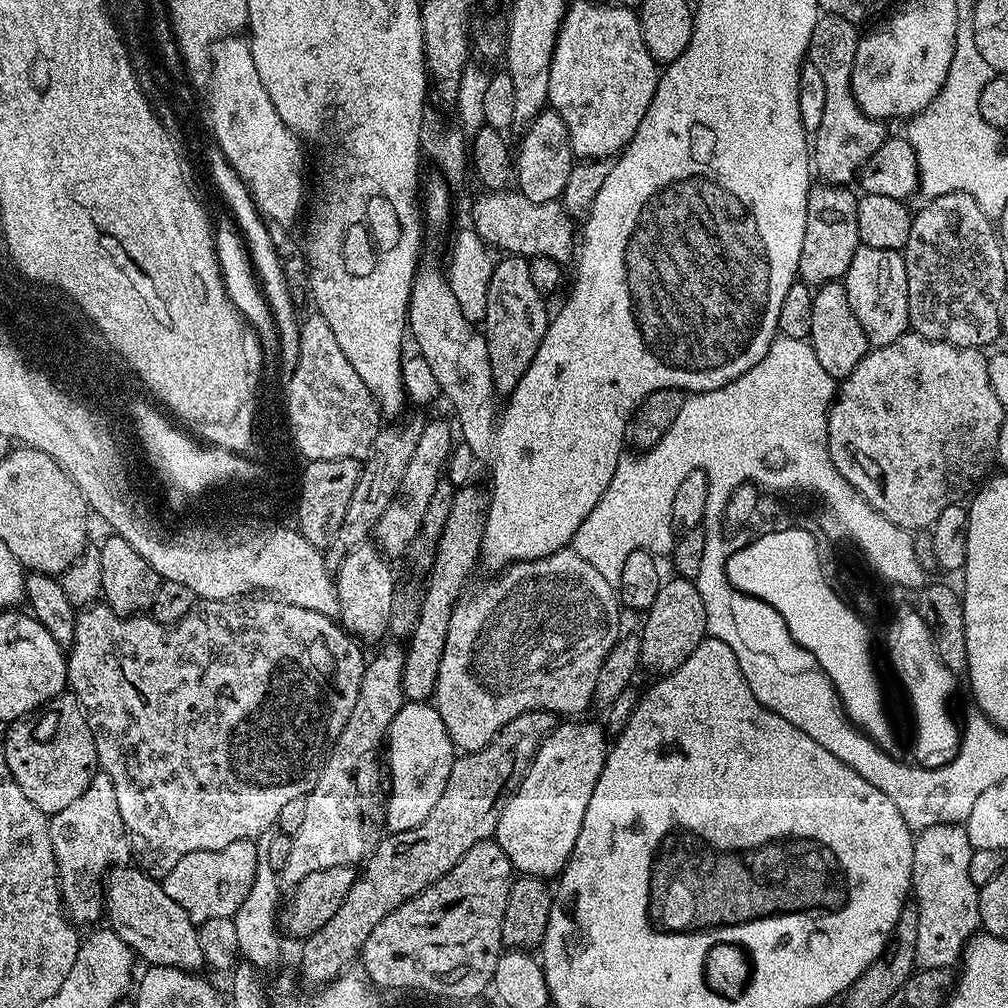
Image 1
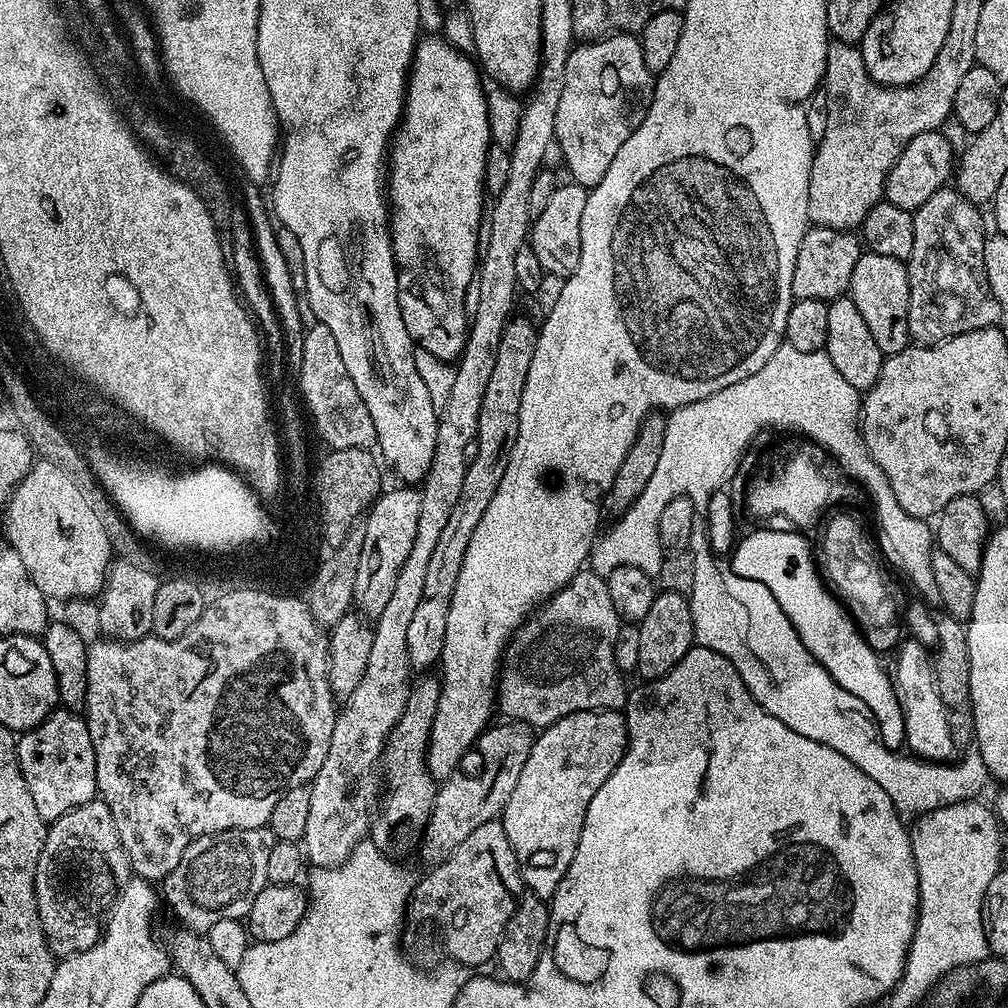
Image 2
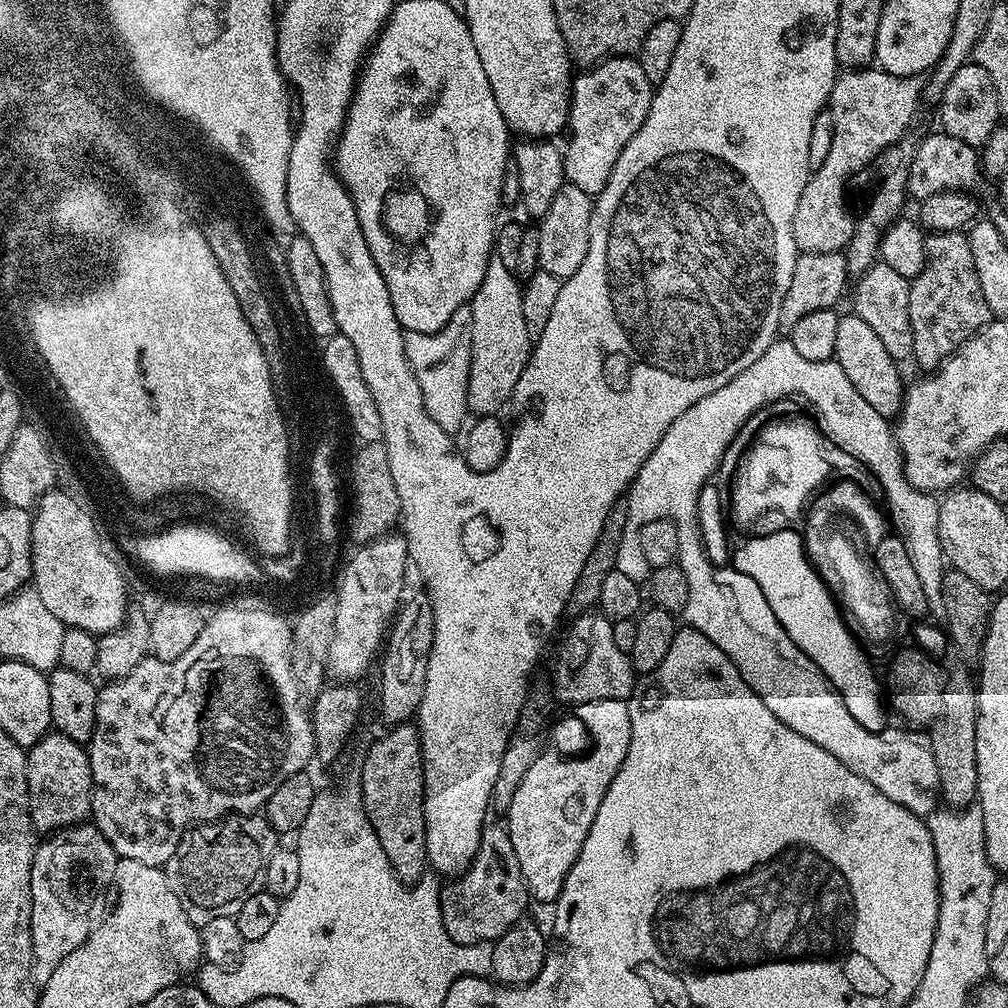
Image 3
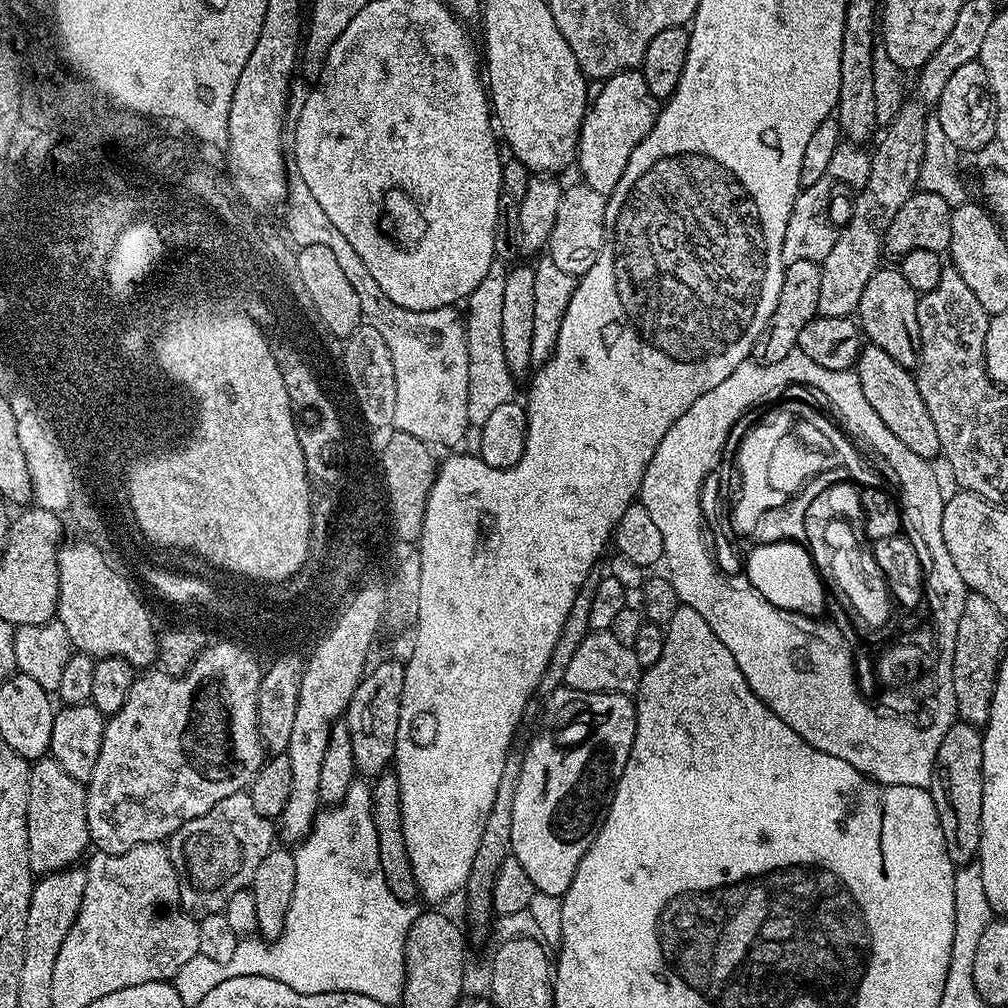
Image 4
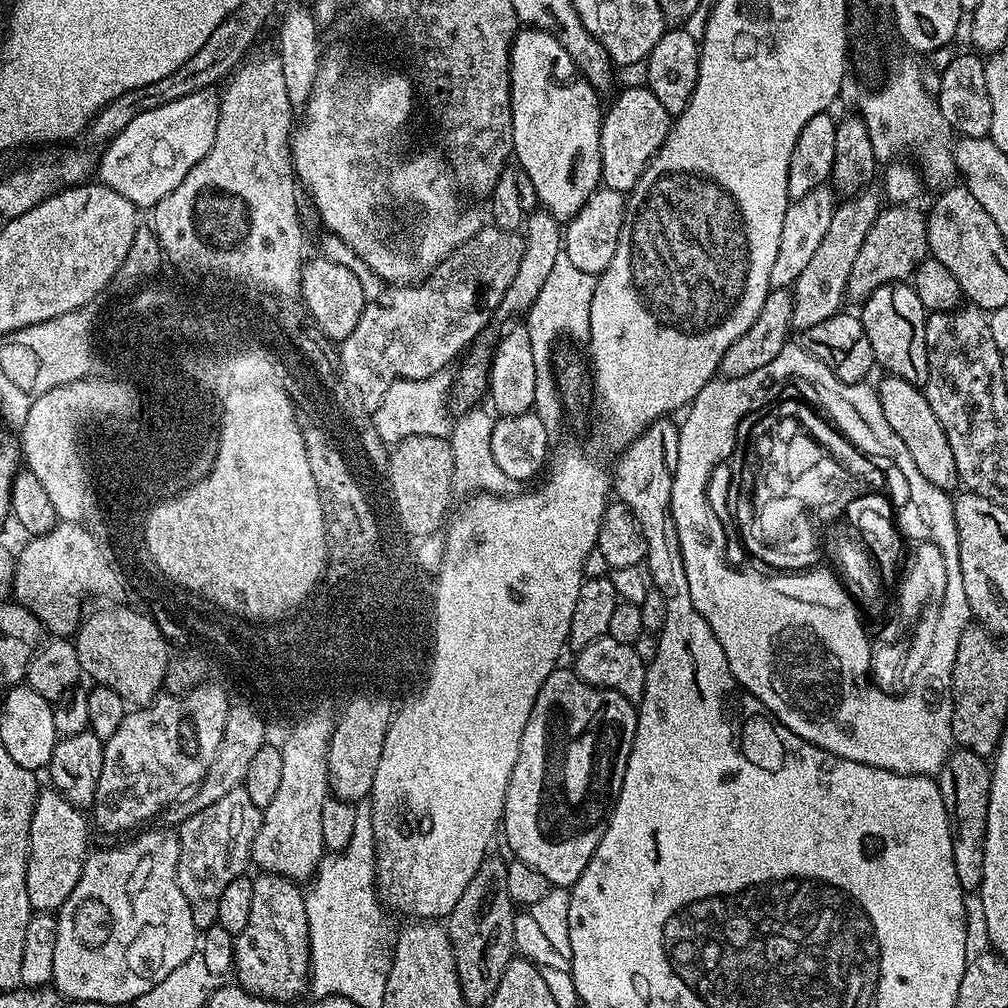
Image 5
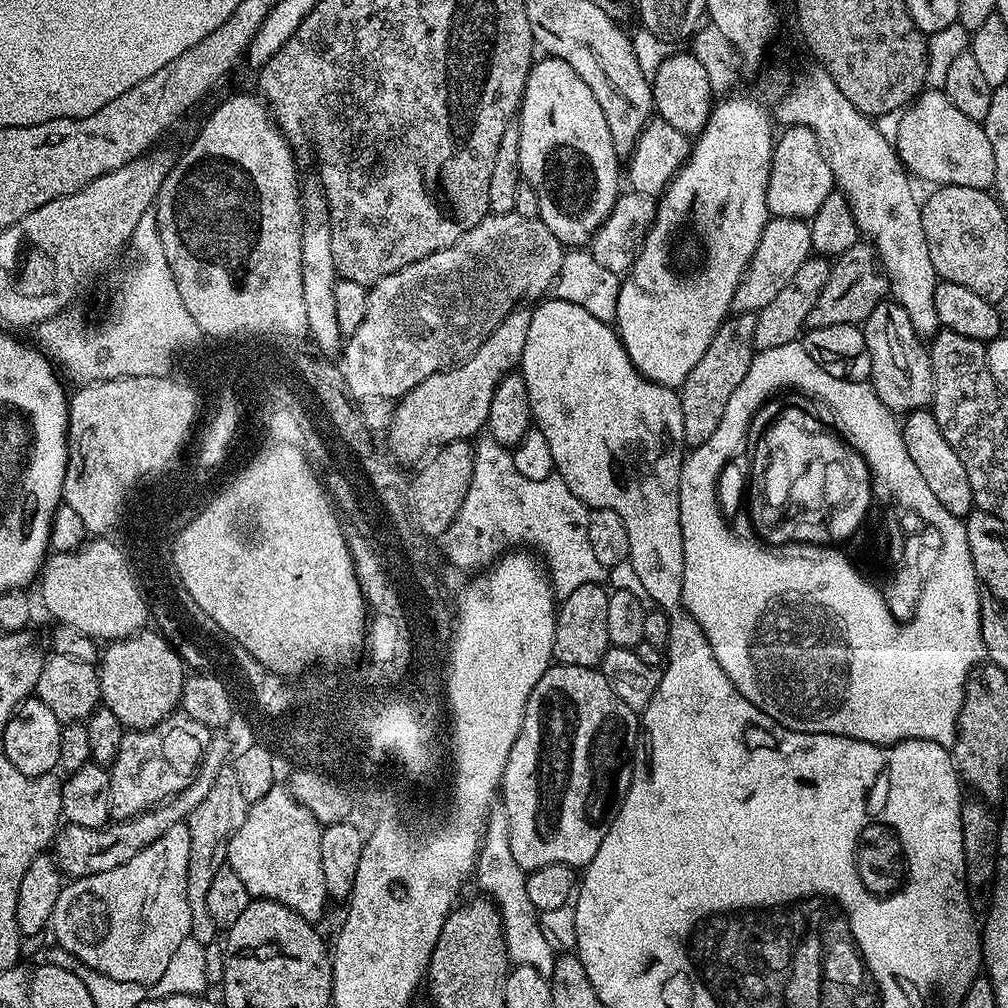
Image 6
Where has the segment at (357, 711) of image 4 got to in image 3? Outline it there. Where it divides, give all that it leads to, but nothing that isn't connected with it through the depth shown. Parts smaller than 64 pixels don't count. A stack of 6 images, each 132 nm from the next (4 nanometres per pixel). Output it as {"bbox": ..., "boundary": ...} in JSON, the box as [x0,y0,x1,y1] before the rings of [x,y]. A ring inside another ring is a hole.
{"bbox":[380,591,434,725],"boundary":[[[419,591],[401,603],[382,652],[384,665],[380,668],[380,712],[388,719],[389,725],[402,724],[415,717],[416,707],[422,702],[422,690],[426,686],[426,666],[434,642],[434,610],[427,591]]]}

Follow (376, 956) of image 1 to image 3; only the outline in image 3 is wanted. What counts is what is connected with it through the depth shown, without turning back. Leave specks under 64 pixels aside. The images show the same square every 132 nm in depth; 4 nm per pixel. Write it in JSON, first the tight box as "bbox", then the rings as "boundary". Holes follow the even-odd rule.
{"bbox":[440,823,530,944],"boundary":[[[485,823],[478,850],[472,864],[459,876],[449,879],[440,890],[442,922],[459,944],[477,944],[483,940],[495,942],[506,930],[525,919],[530,905],[528,888],[518,866],[518,857],[503,823]]]}

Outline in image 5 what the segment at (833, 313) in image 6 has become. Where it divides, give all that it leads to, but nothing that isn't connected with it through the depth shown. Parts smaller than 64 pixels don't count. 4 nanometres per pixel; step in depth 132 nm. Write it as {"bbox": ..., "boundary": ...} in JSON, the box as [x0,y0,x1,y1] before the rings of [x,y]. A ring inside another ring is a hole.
{"bbox":[848,204,929,302],"boundary":[[[895,204],[881,207],[878,218],[874,218],[874,226],[870,226],[870,234],[862,241],[862,250],[858,250],[858,259],[850,270],[850,282],[848,283],[849,301],[863,302],[878,290],[878,286],[904,282],[911,277],[912,271],[919,266],[929,255],[928,250],[928,222],[923,211],[919,212],[916,206]]]}

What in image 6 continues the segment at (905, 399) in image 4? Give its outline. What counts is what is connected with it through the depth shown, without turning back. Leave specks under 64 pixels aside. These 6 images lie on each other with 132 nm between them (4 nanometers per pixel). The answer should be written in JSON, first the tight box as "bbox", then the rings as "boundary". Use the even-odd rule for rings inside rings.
{"bbox":[900,410,974,517],"boundary":[[[931,410],[907,413],[903,417],[900,433],[914,466],[918,466],[918,474],[922,474],[922,479],[926,481],[926,486],[930,486],[930,491],[938,498],[938,502],[942,502],[942,506],[946,506],[950,514],[967,517],[974,505],[970,478],[966,478],[966,466],[962,466],[962,458],[954,454],[954,446],[950,446],[950,442],[942,438],[942,426],[938,426]]]}

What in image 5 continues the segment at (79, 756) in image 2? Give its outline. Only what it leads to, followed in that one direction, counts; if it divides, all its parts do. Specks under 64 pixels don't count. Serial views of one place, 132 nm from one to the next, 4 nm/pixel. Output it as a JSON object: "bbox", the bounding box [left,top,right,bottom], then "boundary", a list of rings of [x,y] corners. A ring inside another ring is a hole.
{"bbox":[26,787,90,914],"boundary":[[[45,787],[36,797],[34,814],[30,818],[28,869],[26,870],[26,898],[36,914],[56,914],[70,898],[70,890],[82,878],[84,861],[90,855],[88,828],[90,820],[81,809],[74,807],[61,792]]]}

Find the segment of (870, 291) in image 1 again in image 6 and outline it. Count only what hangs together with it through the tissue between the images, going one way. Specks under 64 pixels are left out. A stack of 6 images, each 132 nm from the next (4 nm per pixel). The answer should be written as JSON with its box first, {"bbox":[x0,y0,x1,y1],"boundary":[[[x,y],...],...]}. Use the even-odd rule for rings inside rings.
{"bbox":[863,302,932,414],"boundary":[[[885,302],[874,306],[870,318],[864,321],[863,325],[866,346],[870,350],[870,362],[872,363],[872,374],[870,383],[878,398],[891,412],[907,414],[927,409],[932,402],[932,357],[925,341],[914,330],[910,323],[910,314],[902,310],[894,302]]]}

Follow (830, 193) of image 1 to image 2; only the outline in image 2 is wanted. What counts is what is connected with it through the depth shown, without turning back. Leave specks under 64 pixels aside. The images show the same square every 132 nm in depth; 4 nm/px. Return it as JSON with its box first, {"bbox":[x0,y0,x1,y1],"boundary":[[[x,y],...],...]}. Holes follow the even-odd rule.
{"bbox":[792,227,862,302],"boundary":[[[809,227],[798,246],[798,258],[794,262],[792,299],[818,298],[831,302],[845,295],[854,274],[854,262],[858,262],[861,251],[862,240],[855,231]]]}

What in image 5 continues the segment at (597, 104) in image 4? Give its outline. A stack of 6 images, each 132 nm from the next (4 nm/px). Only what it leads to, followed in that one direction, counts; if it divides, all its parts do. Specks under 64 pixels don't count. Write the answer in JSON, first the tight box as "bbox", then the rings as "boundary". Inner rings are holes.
{"bbox":[600,86,673,194],"boundary":[[[647,86],[628,88],[609,108],[607,105],[600,121],[600,179],[603,187],[625,194],[631,192],[652,155],[666,142],[673,123],[666,106],[654,98]]]}

